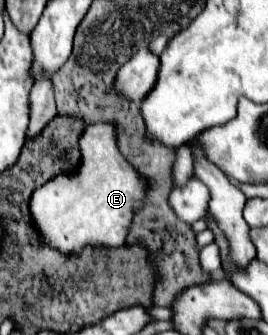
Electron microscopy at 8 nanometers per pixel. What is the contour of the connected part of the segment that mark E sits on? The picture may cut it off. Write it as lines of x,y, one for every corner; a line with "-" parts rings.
116,122
86,126
80,136
82,164
78,172
46,182
32,194
30,210
40,236
64,254
78,254
82,246
96,244
118,248
126,244
136,212
146,204
148,182
120,154
116,144

